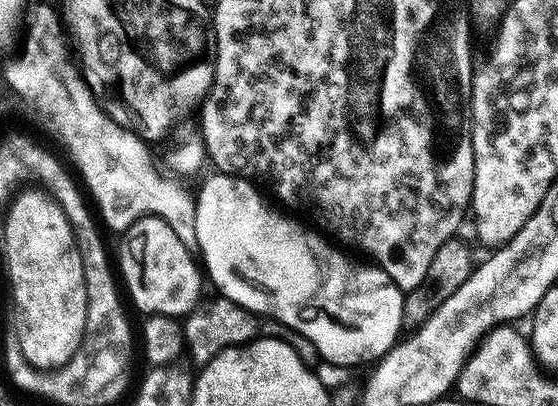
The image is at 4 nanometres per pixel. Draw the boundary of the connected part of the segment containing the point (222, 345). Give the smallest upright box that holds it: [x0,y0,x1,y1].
[184,294,320,368]

